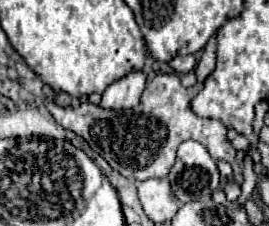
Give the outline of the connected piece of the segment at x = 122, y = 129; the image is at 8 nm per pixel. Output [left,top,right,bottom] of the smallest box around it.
[44,74,236,180]

